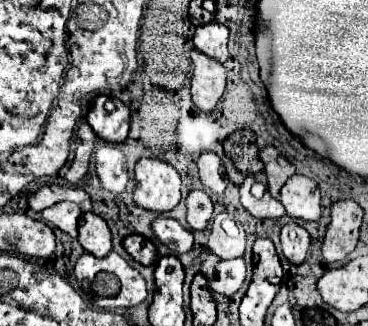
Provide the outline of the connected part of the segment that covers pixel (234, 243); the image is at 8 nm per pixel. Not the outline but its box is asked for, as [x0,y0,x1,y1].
[209,212,245,260]

